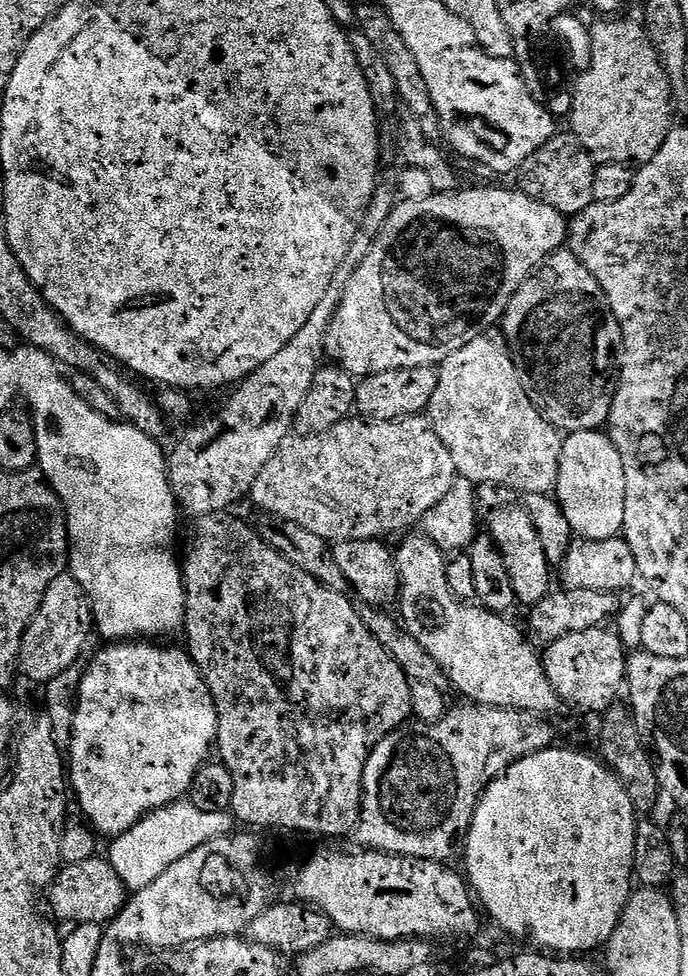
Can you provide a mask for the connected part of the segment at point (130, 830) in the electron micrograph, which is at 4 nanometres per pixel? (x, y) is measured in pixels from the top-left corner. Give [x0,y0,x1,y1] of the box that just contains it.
[106,806,229,889]

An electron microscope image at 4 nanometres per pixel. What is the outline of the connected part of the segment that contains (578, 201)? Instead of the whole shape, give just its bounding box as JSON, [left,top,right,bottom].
[515,136,595,216]

